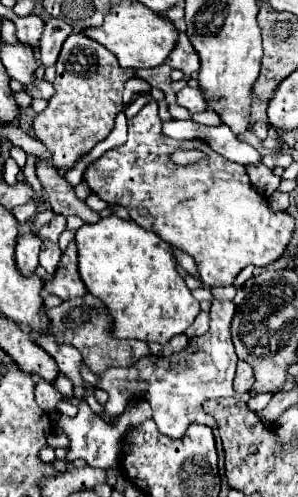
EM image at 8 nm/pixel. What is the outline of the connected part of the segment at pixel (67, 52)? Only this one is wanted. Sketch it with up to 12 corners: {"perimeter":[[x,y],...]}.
{"perimeter":[[73,32],[33,122],[57,168],[113,130],[123,70]]}

